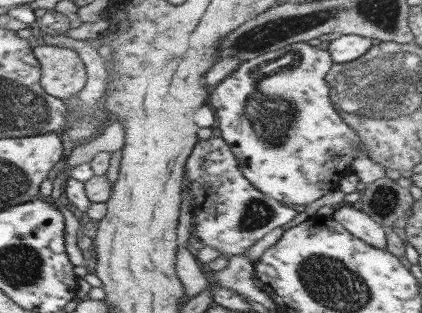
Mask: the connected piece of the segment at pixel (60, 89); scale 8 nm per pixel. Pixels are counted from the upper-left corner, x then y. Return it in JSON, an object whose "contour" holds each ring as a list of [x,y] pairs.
{"contour":[[[47,45],[34,48],[34,53],[41,62],[41,84],[47,94],[65,102],[75,101],[88,82],[80,56],[74,50]]]}

